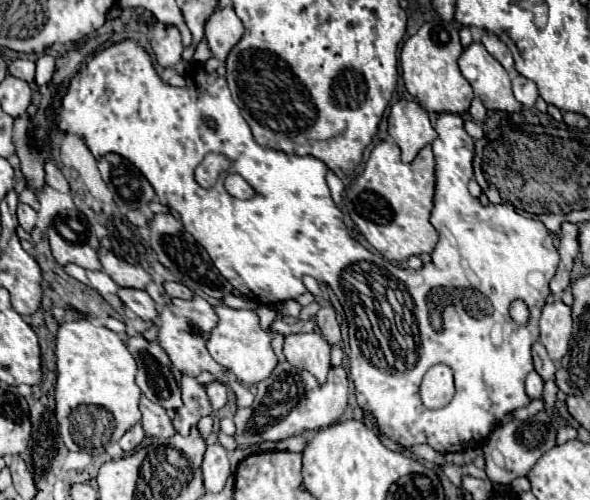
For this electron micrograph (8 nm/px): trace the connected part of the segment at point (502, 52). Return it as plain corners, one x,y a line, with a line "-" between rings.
484,32
484,36
482,36
482,40
480,40
482,44
484,44
484,48
506,68
506,70
512,70
514,68
514,60
512,60
512,54
510,54
510,50
508,50
508,46
498,38
498,36
494,36
494,34
488,34
488,32

